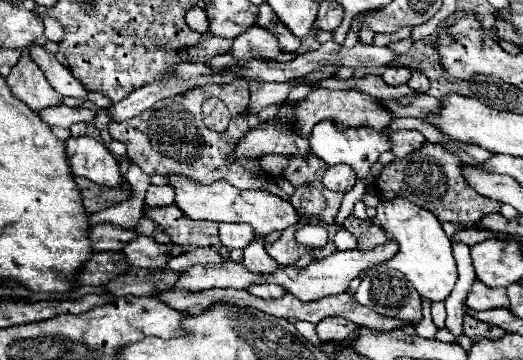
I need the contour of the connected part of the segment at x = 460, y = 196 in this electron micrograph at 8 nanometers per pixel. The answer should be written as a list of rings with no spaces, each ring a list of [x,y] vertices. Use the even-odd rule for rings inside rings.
[[[427,142],[423,148],[419,148],[419,152],[413,152],[411,156],[397,158],[395,162],[387,164],[375,180],[375,186],[379,190],[381,200],[393,200],[397,196],[407,198],[409,202],[433,212],[441,222],[455,222],[465,228],[471,228],[479,224],[481,218],[485,218],[487,214],[501,210],[499,202],[479,196],[465,182],[465,178],[459,174],[459,158],[447,152],[441,144]]]

